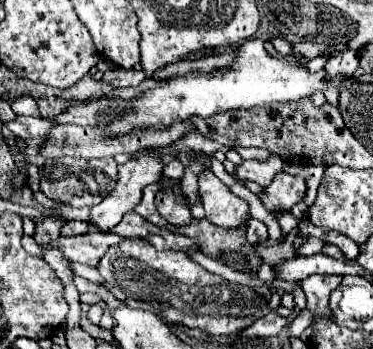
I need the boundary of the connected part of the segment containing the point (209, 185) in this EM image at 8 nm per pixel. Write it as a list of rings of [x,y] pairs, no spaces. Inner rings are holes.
[[[178,153],[178,161],[188,167],[192,161],[200,161],[204,169],[198,173],[198,191],[202,197],[202,205],[206,209],[206,219],[220,227],[238,227],[246,223],[250,209],[246,201],[232,195],[230,189],[212,173],[210,155],[206,153]]]

